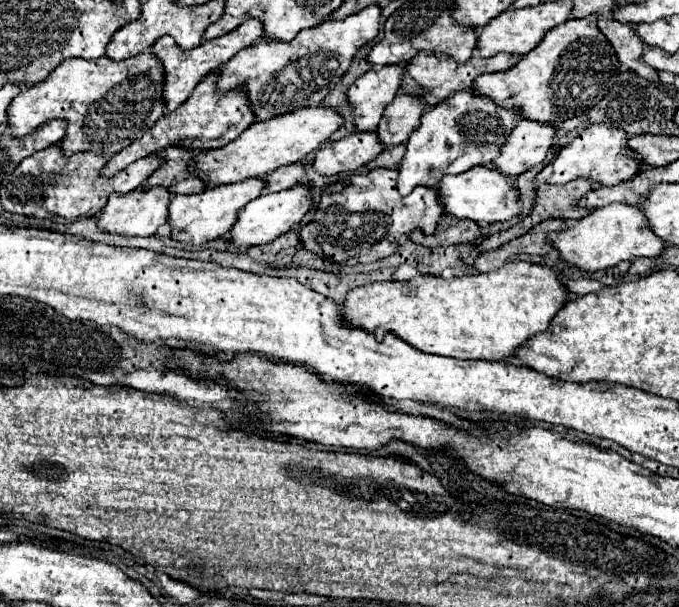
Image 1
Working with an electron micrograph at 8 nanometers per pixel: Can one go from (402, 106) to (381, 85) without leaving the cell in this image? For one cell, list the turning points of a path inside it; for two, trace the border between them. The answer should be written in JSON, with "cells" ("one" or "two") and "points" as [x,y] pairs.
{"cells":"two","points":[[376,132],[377,127],[381,122],[384,110],[387,108],[387,105],[390,105],[395,100],[395,97],[401,91]]}

